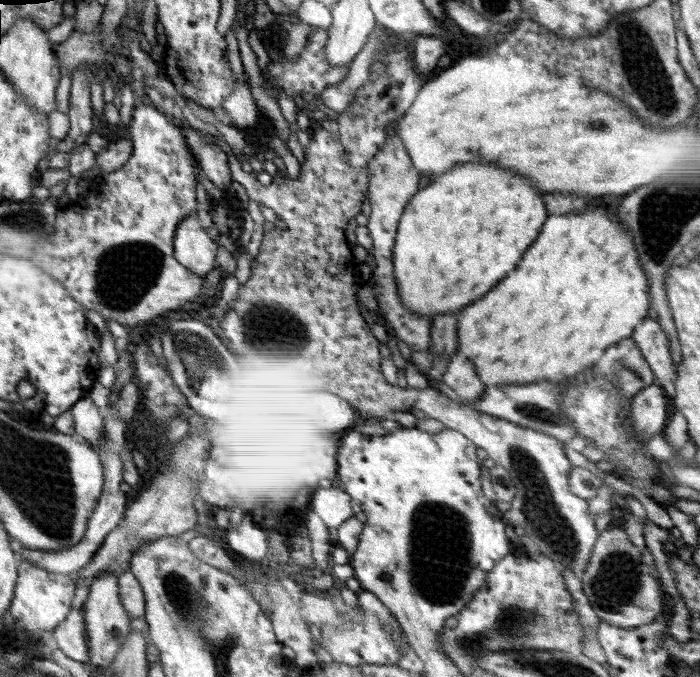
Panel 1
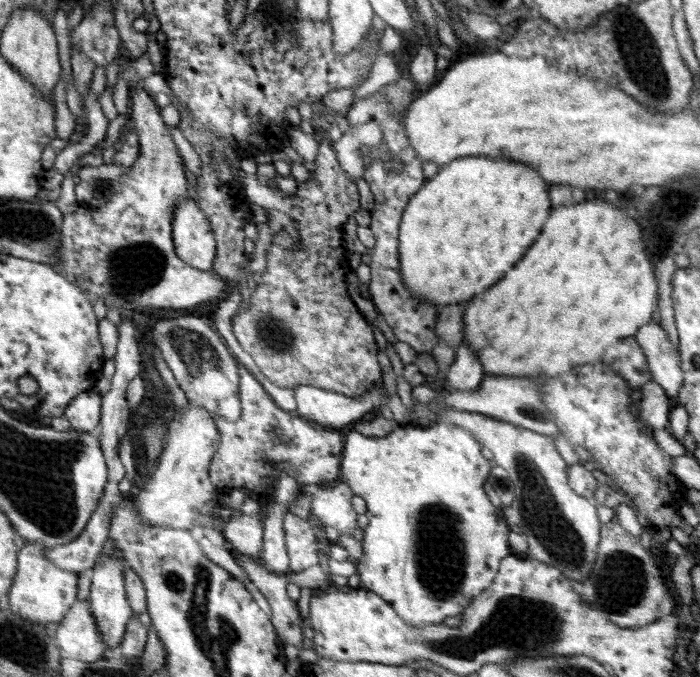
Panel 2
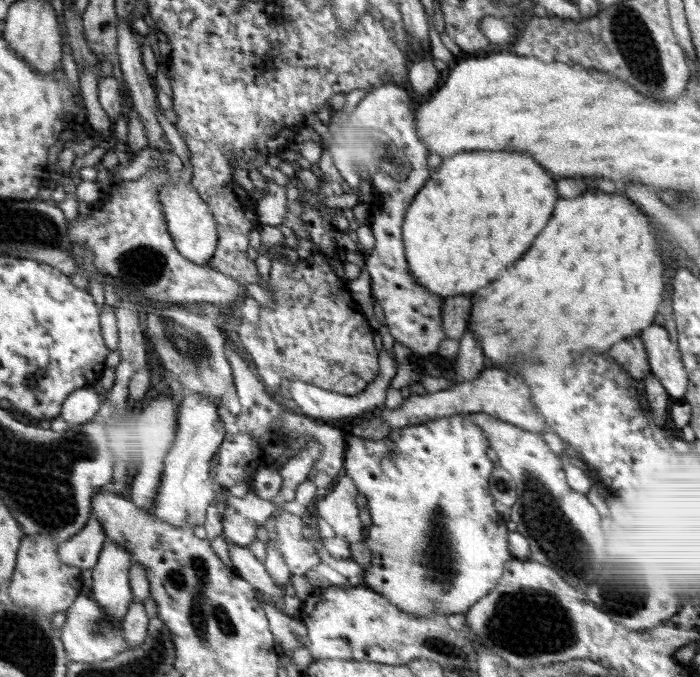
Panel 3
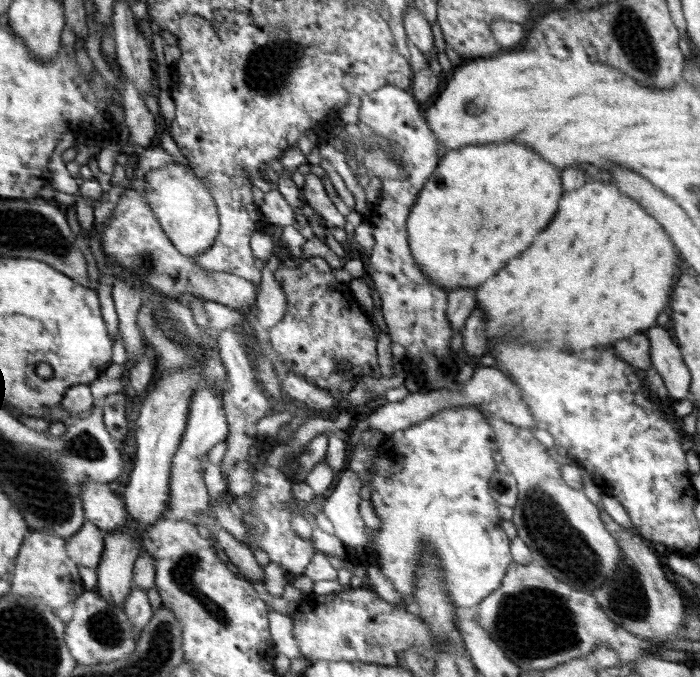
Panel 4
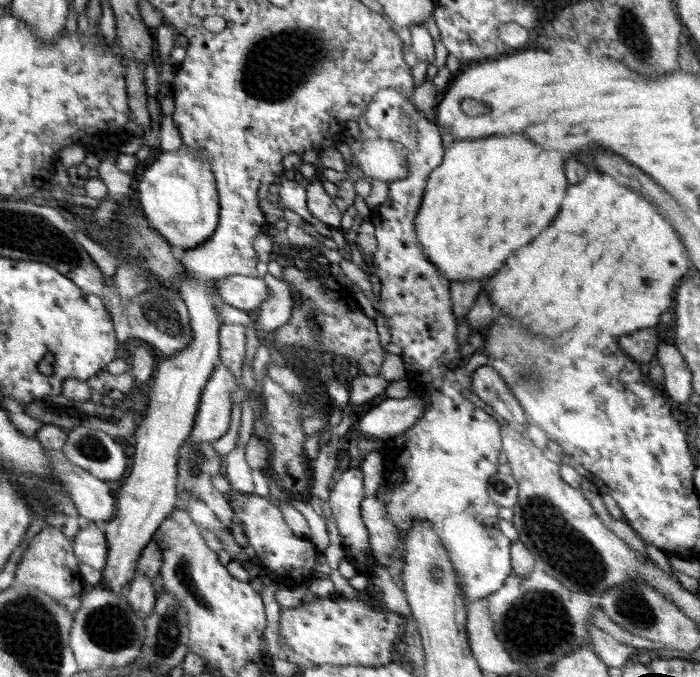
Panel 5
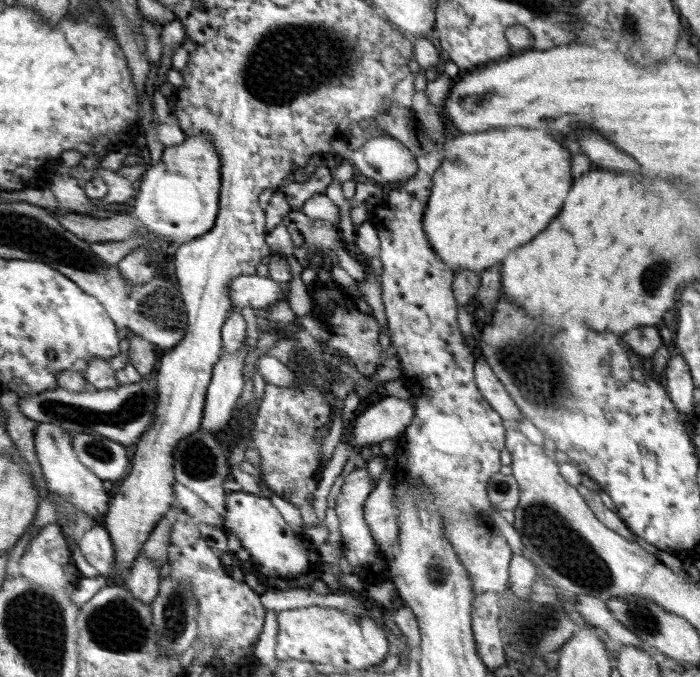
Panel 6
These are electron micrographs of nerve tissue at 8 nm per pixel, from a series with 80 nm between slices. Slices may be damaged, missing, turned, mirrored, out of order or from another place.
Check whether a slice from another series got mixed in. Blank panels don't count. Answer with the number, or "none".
none

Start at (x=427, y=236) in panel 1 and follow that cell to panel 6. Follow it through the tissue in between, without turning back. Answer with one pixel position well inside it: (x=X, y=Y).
(x=496, y=191)

